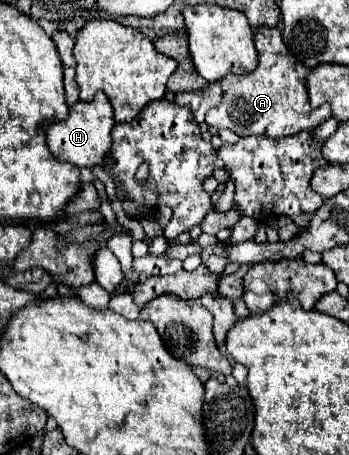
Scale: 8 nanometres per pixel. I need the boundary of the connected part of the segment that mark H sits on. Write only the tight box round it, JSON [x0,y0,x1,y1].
[46,91,114,167]

